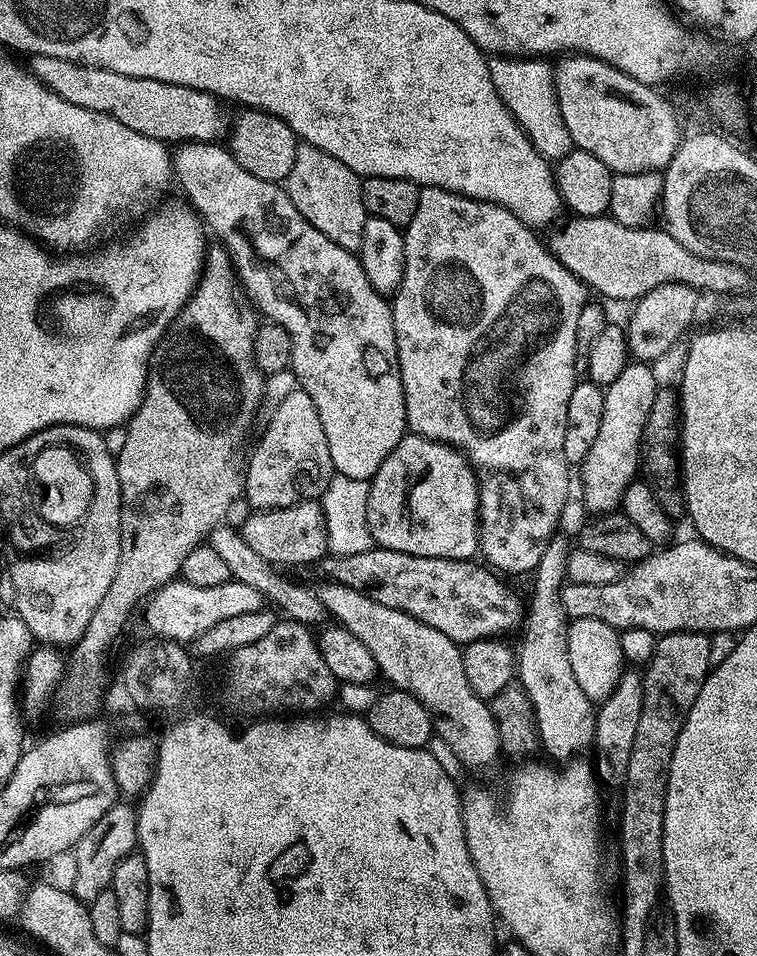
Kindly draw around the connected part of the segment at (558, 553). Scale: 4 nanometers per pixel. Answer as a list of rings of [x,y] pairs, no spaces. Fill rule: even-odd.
[[[553,534],[544,544],[544,553],[534,573],[536,593],[532,596],[532,605],[527,605],[526,615],[522,620],[524,641],[518,644],[518,684],[528,695],[536,712],[539,743],[543,751],[552,756],[576,756],[583,748],[591,749],[596,738],[596,708],[594,701],[582,694],[578,682],[574,678],[574,670],[570,667],[570,650],[568,649],[568,615],[560,604],[560,590],[569,579],[569,564],[574,551],[574,544],[561,534]]]

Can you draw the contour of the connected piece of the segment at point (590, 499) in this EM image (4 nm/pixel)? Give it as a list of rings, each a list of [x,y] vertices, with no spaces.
[[[630,362],[614,382],[606,385],[602,402],[602,426],[598,439],[590,446],[584,463],[578,472],[584,479],[584,504],[589,513],[603,514],[621,507],[624,491],[637,479],[640,467],[640,443],[646,418],[650,418],[650,406],[654,406],[654,394],[658,387],[656,376],[644,362]]]

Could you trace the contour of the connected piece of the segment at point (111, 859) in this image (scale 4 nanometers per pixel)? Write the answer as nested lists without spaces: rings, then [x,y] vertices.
[[[124,802],[113,804],[86,834],[78,841],[74,849],[76,856],[76,873],[72,876],[70,891],[81,902],[91,902],[98,898],[102,889],[109,887],[112,883],[112,875],[116,869],[116,863],[123,856],[129,856],[131,852],[137,851],[138,841],[136,839],[136,813],[135,807],[127,808]]]

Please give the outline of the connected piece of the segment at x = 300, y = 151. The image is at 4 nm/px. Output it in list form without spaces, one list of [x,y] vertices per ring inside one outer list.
[[[301,143],[296,149],[294,170],[290,170],[288,175],[286,191],[290,202],[298,206],[302,218],[306,218],[314,230],[322,230],[330,242],[338,242],[338,246],[359,253],[363,230],[369,217],[360,182],[361,177],[338,162],[338,158],[327,156],[322,150]]]

